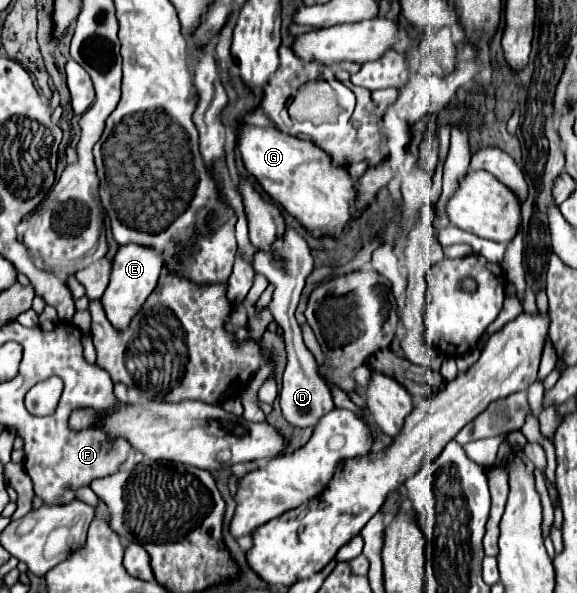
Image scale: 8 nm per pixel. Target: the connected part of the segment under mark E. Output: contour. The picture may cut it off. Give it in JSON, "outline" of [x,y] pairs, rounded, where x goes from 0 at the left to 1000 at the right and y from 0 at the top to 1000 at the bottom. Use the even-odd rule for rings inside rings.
{"outline":[[[234,410],[206,417],[206,423],[196,437],[192,474],[189,474],[189,481],[185,481],[185,487],[175,501],[175,511],[182,518],[182,531],[199,555],[217,558],[217,551],[224,551],[231,531],[237,531],[237,524],[244,524],[251,504],[272,484],[279,450],[282,450],[279,430],[269,420],[255,420],[255,417],[244,417],[244,413],[234,413]]]}

